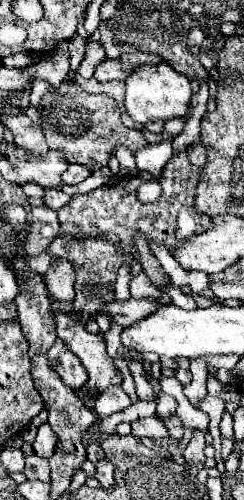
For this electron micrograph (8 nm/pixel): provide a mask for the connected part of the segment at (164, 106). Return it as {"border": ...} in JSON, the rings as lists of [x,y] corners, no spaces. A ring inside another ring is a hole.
{"border":[[[159,63],[159,65],[143,65],[137,67],[127,79],[127,95],[125,95],[125,109],[129,113],[129,117],[139,123],[145,125],[149,121],[169,121],[173,117],[183,117],[187,113],[187,105],[189,105],[189,97],[191,97],[191,85],[189,79],[183,73],[177,73],[171,65],[167,63]]]}

